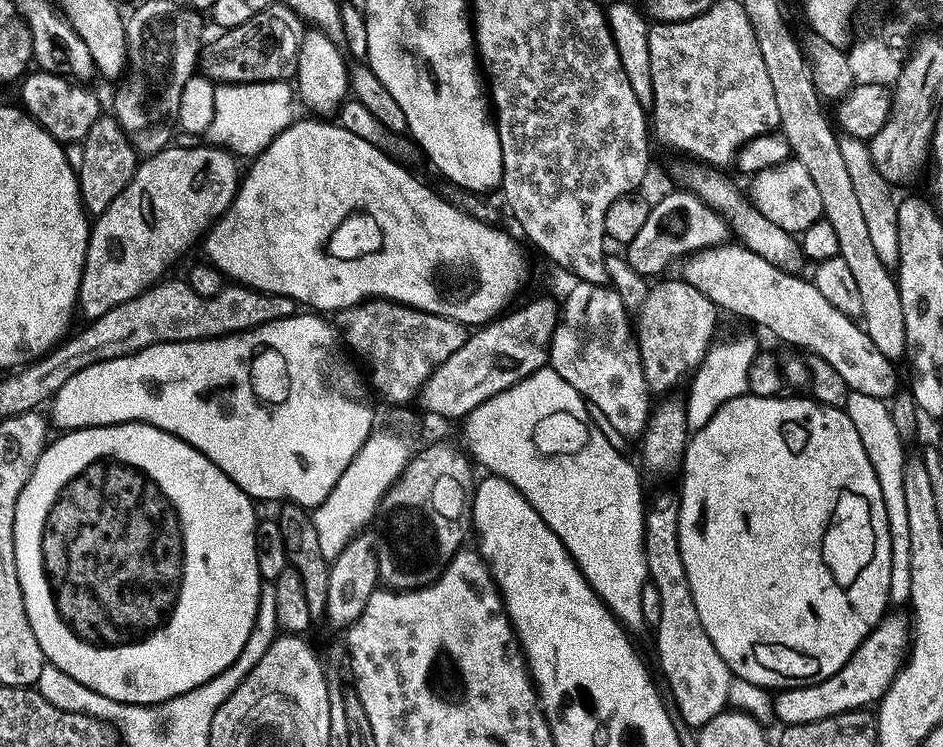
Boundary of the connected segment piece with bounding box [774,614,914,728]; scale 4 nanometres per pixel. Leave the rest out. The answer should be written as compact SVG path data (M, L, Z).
M885 616L882 623L868 635L866 642L862 642L854 658L850 658L848 665L838 670L834 678L821 684L807 684L804 688L783 689L774 700L775 719L782 722L781 725L793 728L879 705L910 655L914 632L909 617L904 616Z

